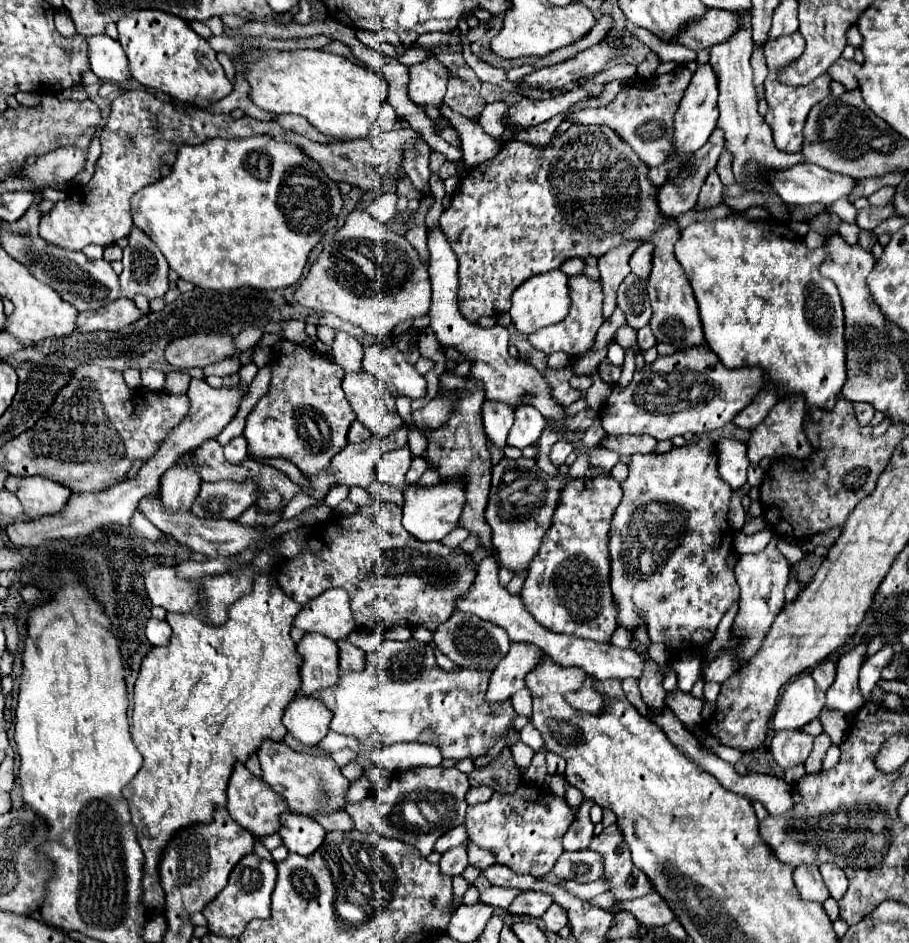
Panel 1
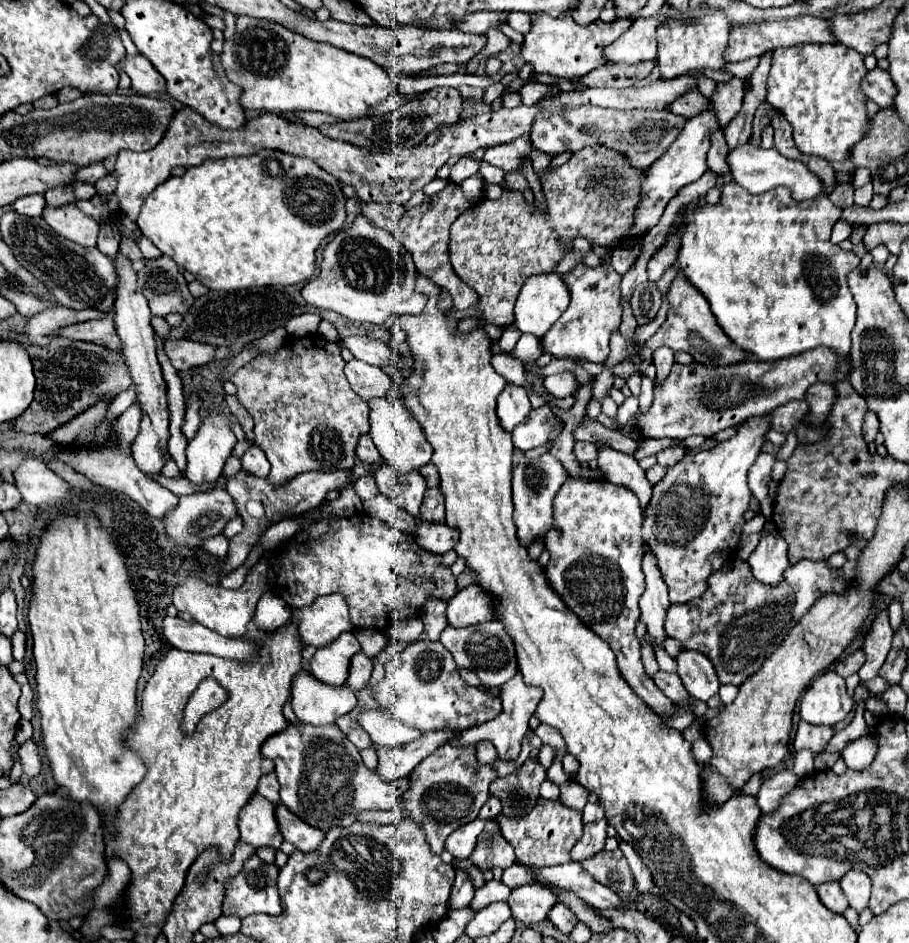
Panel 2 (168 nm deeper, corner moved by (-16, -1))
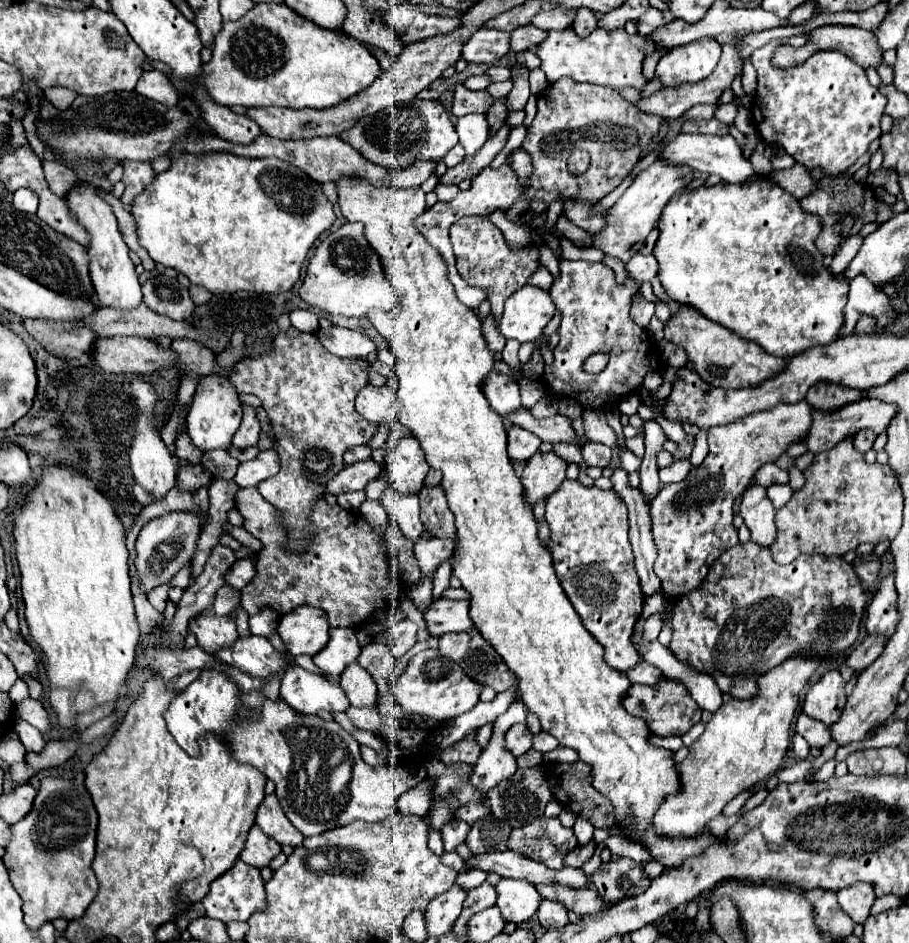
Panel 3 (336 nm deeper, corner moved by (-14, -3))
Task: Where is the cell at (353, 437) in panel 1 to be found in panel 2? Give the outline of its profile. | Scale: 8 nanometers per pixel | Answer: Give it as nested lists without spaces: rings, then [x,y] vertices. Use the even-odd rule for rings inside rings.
[[[364,433],[360,437],[360,443],[356,447],[356,455],[360,461],[374,461],[374,463],[382,463],[380,459],[380,451],[376,451],[376,445],[372,443],[372,437],[368,433]]]

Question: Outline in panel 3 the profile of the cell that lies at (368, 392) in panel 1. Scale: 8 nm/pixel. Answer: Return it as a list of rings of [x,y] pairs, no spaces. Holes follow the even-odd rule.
[[[406,435],[386,452],[383,463],[386,463],[387,481],[398,493],[420,493],[430,467],[412,435]]]

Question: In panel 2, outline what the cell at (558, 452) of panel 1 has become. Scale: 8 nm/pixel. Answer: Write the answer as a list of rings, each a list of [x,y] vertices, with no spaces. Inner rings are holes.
[[[576,443],[574,455],[580,463],[590,463],[592,459],[596,459],[596,447],[594,447],[594,443]]]

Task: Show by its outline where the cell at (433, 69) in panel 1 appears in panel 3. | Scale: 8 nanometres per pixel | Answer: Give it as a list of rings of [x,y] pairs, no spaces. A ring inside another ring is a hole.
[[[404,101],[402,105],[390,105],[382,111],[378,111],[376,115],[364,117],[360,119],[352,129],[344,131],[340,135],[340,139],[344,139],[346,143],[350,143],[354,149],[358,149],[368,161],[382,165],[386,169],[406,169],[418,161],[440,161],[456,143],[458,143],[458,133],[452,121],[448,121],[448,113],[442,107],[440,101]]]

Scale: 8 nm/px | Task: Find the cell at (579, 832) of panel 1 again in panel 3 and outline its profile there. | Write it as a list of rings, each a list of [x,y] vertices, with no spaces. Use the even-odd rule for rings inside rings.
[[[590,841],[588,845],[578,845],[576,849],[572,849],[566,857],[564,857],[564,863],[570,865],[570,867],[582,867],[592,855],[594,855],[594,849],[596,845]]]

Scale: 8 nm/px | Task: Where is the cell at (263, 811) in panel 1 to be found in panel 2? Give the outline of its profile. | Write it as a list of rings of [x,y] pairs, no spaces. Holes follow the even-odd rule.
[[[256,791],[240,811],[240,837],[256,849],[264,845],[278,849],[284,837],[280,835],[280,827],[276,823],[276,803]]]

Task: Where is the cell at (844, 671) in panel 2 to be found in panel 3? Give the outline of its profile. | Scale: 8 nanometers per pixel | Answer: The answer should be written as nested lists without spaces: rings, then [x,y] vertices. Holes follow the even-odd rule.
[[[868,635],[862,643],[858,643],[854,647],[854,651],[846,657],[844,663],[848,667],[852,667],[854,671],[866,669],[870,663],[874,663],[882,655],[886,641],[888,641],[888,637],[872,637],[872,635]]]

